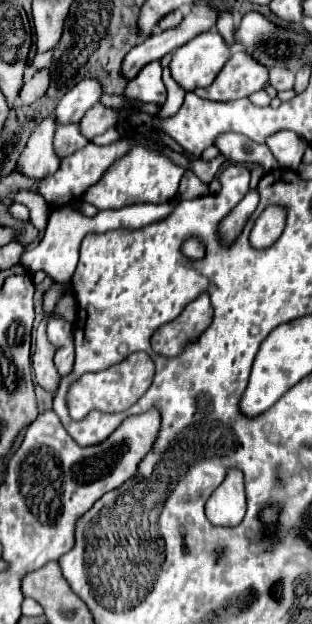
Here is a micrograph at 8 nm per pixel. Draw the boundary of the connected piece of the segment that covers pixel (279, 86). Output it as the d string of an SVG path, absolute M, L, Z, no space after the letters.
M271 68L269 70L269 82L277 92L291 90L293 82L295 82L295 72L287 72L285 68Z

